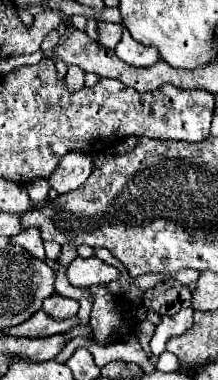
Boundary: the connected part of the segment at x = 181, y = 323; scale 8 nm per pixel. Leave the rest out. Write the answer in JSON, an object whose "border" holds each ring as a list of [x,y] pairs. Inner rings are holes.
{"border":[[[188,307],[188,309],[180,309],[176,315],[162,317],[162,321],[156,325],[156,331],[150,339],[150,351],[152,351],[154,357],[158,357],[160,353],[166,351],[166,343],[168,343],[170,337],[182,335],[184,331],[190,329],[192,313],[194,313],[194,309]]]}

